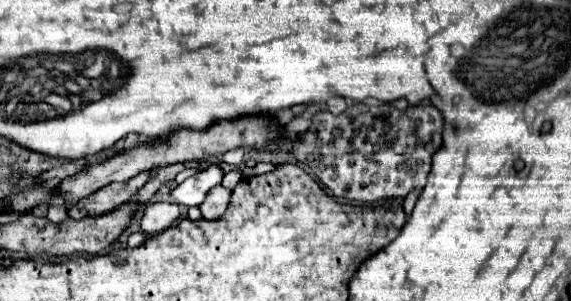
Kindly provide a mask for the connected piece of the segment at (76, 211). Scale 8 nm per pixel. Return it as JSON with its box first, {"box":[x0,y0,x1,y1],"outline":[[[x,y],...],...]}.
{"box":[67,173,149,219],"outline":[[[139,173],[125,183],[105,185],[93,197],[85,197],[77,205],[67,207],[69,217],[71,219],[83,219],[83,217],[97,217],[103,213],[111,213],[113,209],[121,207],[123,203],[129,203],[131,197],[147,183],[147,177],[149,177],[147,173]]]}

